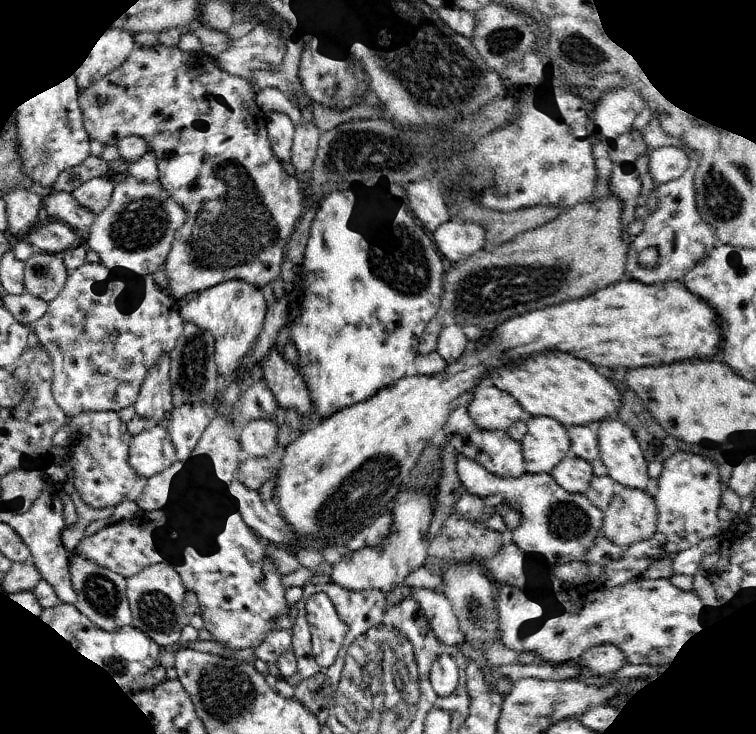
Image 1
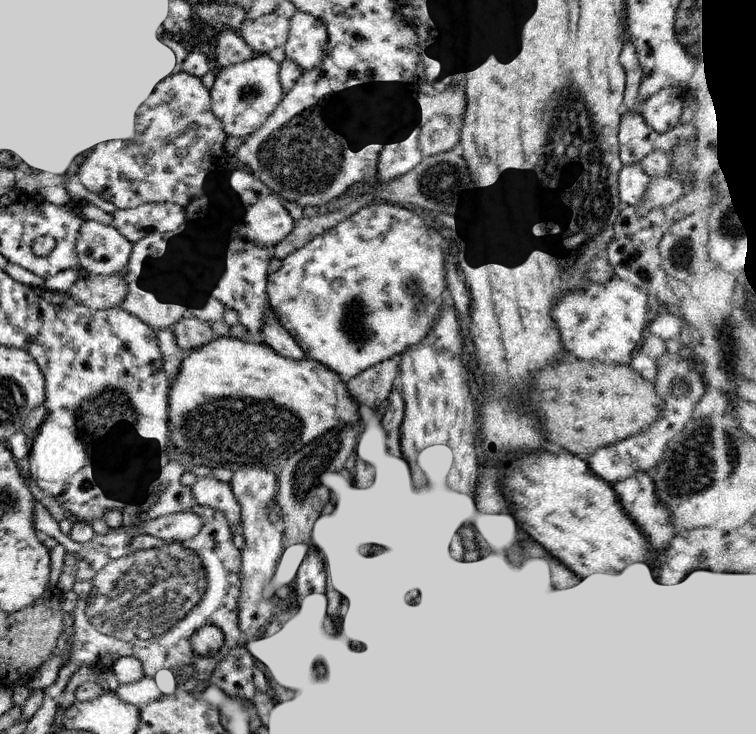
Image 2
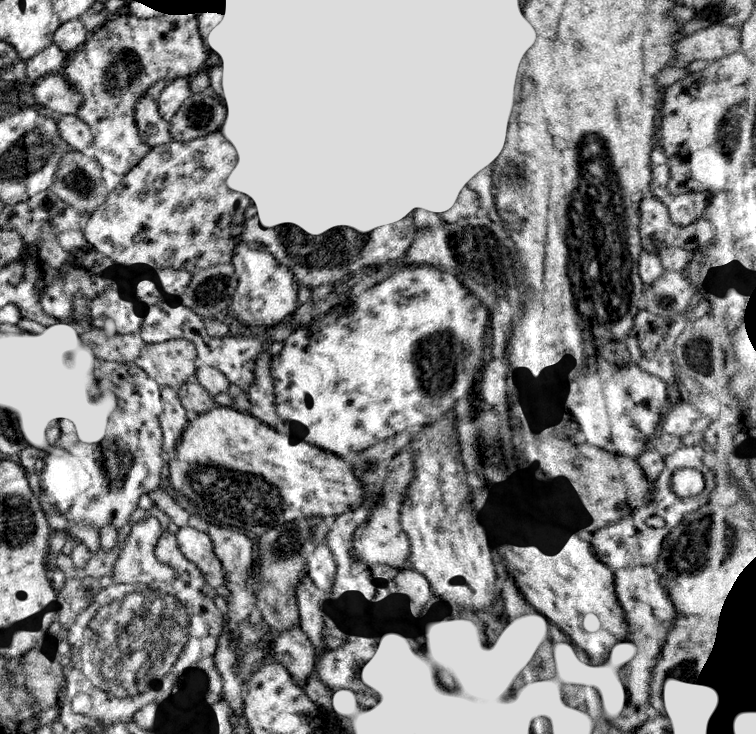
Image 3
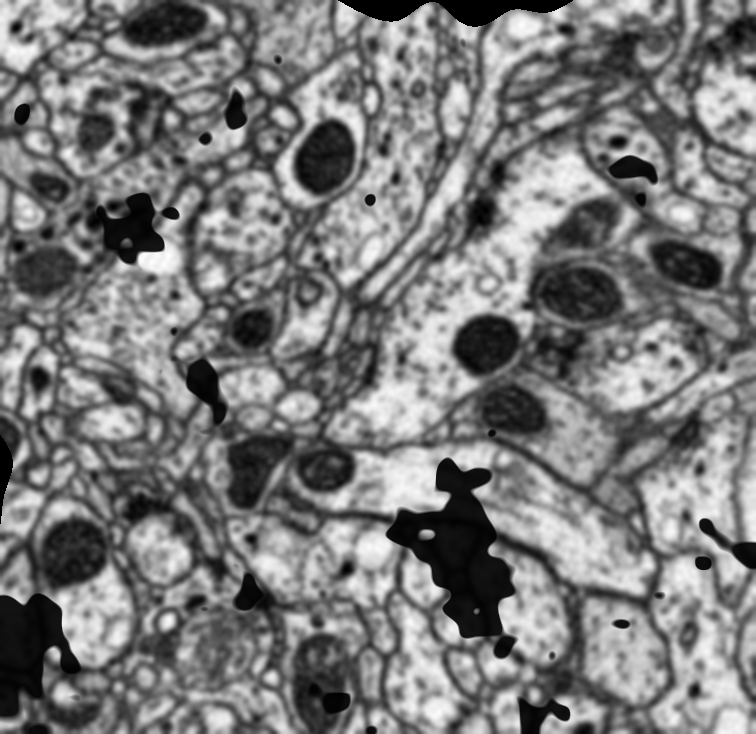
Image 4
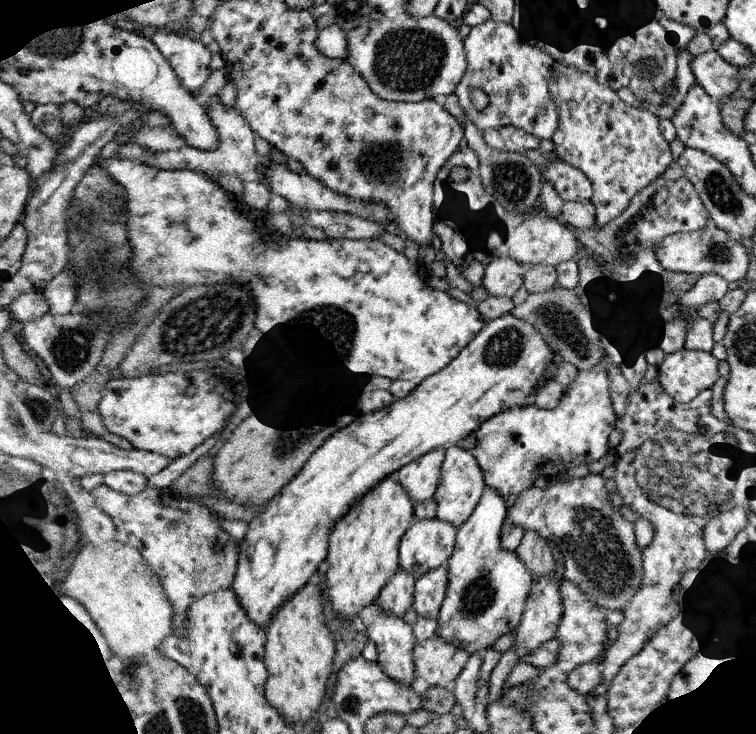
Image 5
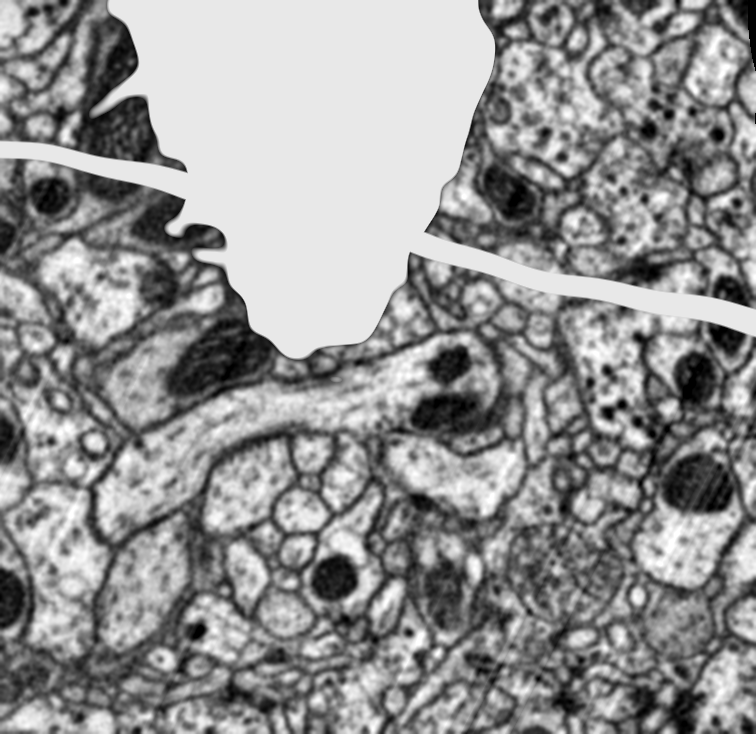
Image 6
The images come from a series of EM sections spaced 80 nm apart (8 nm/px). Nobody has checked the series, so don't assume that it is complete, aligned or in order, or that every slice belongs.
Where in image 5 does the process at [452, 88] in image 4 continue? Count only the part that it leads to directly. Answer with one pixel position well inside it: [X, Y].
[235, 154]

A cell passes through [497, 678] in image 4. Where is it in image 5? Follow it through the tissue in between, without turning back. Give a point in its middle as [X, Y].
[398, 596]

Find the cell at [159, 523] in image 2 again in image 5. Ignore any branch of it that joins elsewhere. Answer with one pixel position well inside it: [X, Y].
[686, 373]

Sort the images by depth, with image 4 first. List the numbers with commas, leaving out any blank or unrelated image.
4, 5, 6, 1, 3, 2

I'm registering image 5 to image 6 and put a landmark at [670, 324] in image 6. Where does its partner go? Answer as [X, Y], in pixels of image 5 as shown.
[679, 220]

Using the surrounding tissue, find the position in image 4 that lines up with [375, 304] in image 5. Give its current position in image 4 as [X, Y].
[422, 347]

